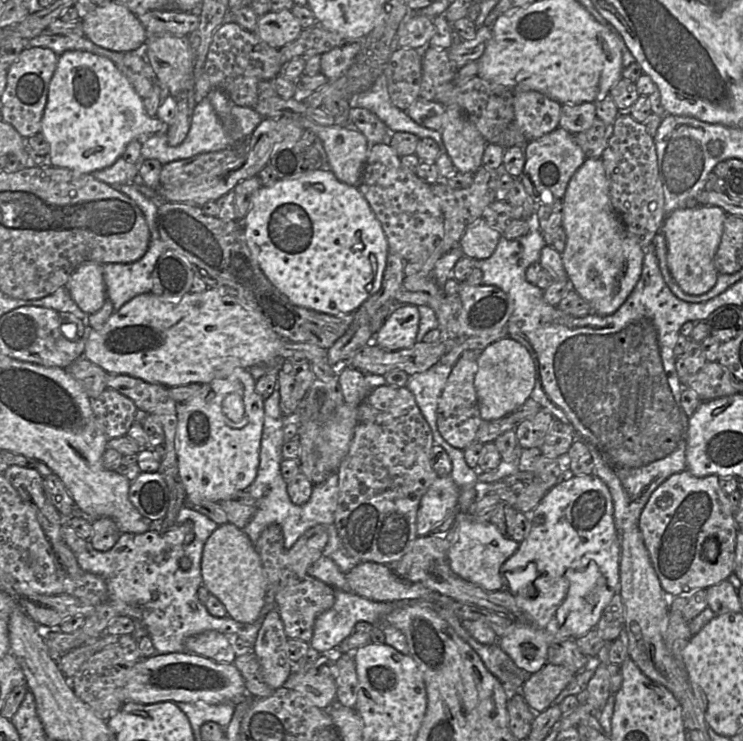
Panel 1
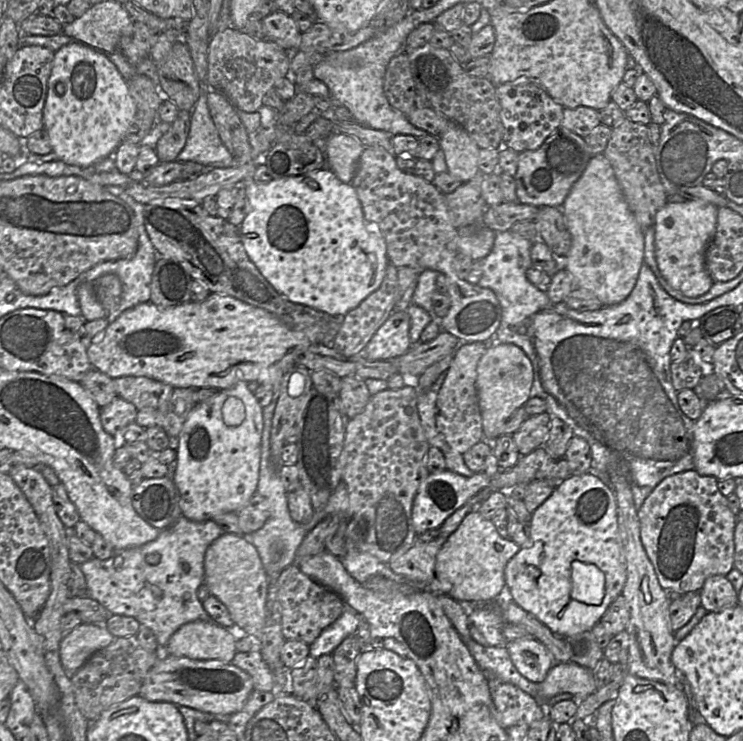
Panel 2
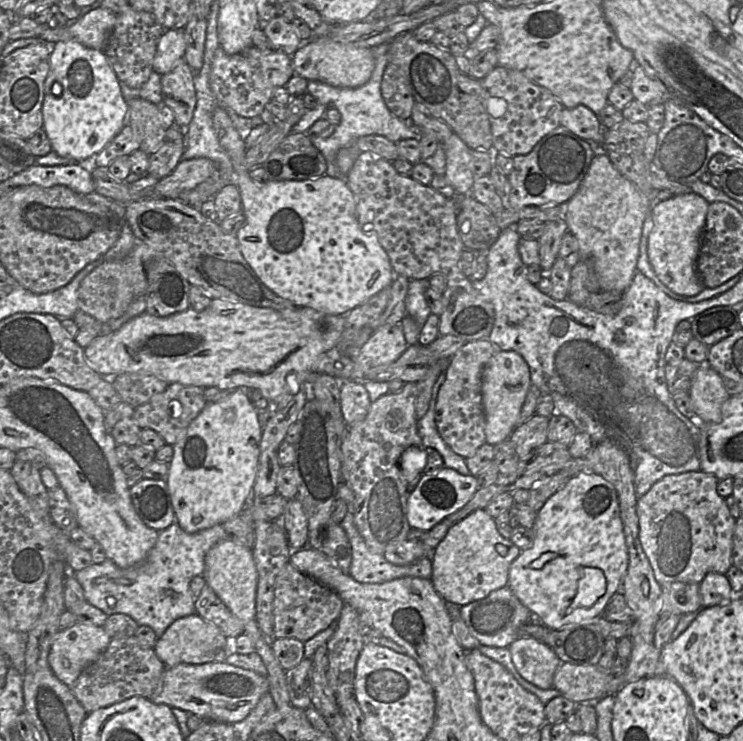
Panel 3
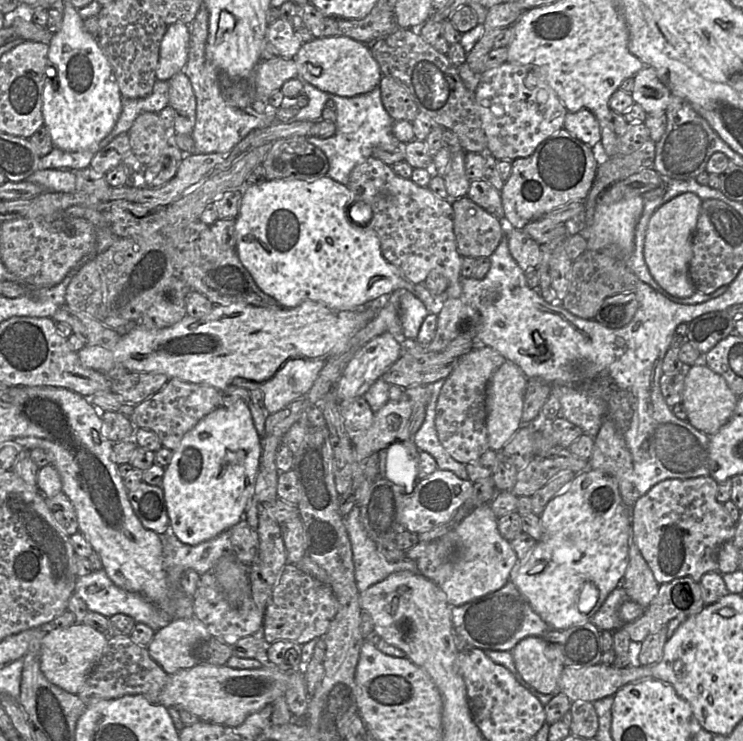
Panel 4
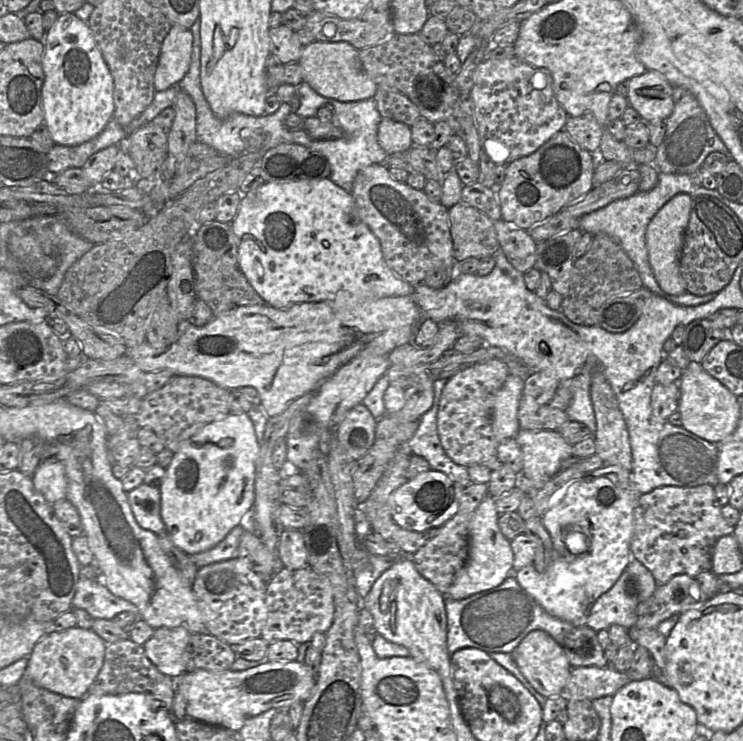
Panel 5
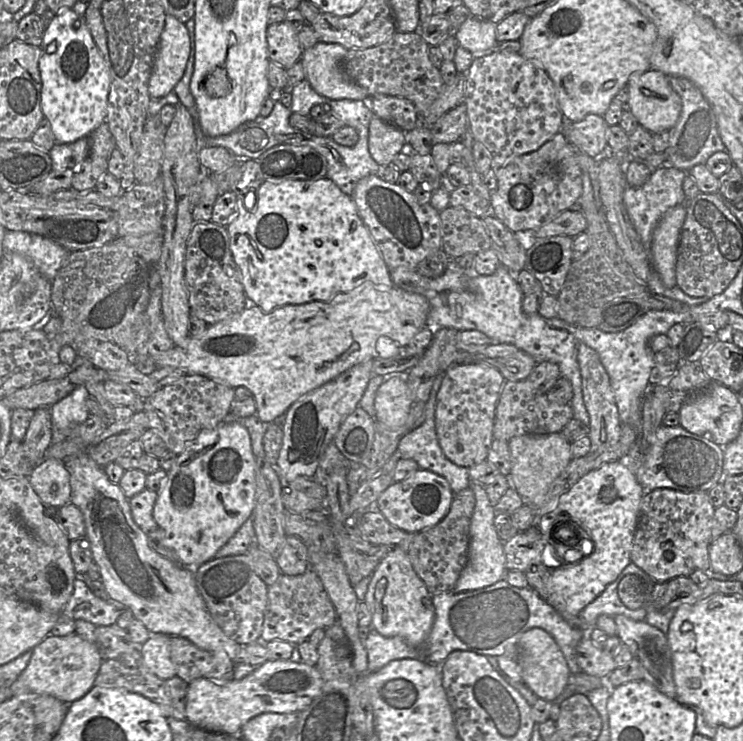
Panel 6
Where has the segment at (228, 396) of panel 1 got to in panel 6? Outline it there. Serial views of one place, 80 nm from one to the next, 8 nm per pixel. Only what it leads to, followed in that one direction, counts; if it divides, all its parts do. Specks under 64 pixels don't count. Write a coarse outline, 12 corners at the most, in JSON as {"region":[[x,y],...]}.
{"region":[[241,420],[202,430],[153,508],[187,568],[252,516],[256,459]]}

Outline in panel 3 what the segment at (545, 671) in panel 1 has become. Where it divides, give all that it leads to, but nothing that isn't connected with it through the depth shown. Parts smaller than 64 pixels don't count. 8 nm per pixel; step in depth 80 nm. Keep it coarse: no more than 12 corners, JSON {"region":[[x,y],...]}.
{"region":[[563,662],[553,688],[576,704],[607,695],[613,675],[596,665]]}

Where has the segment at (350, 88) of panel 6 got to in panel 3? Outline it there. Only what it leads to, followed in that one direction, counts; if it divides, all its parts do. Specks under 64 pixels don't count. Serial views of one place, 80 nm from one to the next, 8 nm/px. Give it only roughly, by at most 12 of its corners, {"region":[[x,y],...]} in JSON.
{"region":[[328,36],[304,40],[296,75],[360,87],[375,68],[371,48]]}

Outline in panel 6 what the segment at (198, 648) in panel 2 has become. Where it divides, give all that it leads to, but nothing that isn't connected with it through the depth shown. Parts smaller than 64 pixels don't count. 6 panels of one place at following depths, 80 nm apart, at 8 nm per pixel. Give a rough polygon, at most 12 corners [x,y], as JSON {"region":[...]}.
{"region":[[151,634],[140,646],[145,666],[163,680],[177,676],[171,636]]}

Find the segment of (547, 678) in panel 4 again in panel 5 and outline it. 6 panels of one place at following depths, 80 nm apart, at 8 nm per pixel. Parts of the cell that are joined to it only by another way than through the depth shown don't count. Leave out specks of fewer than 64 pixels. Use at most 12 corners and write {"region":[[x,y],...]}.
{"region":[[545,631],[529,632],[511,655],[547,699],[565,695],[572,666]]}

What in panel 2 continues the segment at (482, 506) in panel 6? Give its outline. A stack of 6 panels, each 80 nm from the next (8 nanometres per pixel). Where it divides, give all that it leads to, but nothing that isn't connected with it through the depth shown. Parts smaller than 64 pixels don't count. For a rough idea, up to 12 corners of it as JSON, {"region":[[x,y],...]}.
{"region":[[478,511],[436,556],[429,590],[495,602],[520,548]]}

